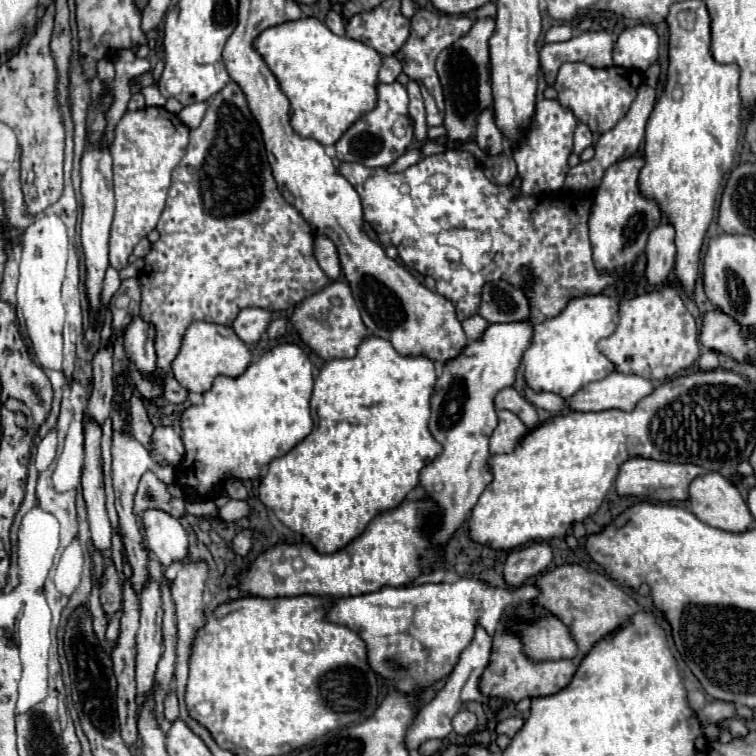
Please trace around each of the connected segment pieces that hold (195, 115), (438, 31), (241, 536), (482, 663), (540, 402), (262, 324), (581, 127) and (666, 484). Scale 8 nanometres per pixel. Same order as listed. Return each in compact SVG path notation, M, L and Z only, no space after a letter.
M194 103L194 105L188 105L184 107L178 117L190 127L190 129L196 129L204 117L204 111L206 111L206 103Z
M418 9L412 17L412 29L410 29L410 37L404 43L404 47L396 53L396 57L402 63L416 63L420 67L420 79L418 83L430 93L424 95L424 103L426 103L426 121L430 127L434 125L442 125L444 121L444 95L442 95L442 87L436 75L436 55L440 55L440 51L444 51L444 47L456 43L456 39L464 37L470 29L472 29L474 21L464 17L464 15L444 15L444 13L432 13L428 9Z
M242 529L240 533L236 533L236 537L232 539L232 551L238 553L240 557L246 557L252 549L252 529Z
M476 627L476 633L474 633L472 643L462 651L462 655L460 655L460 659L458 659L458 663L456 663L452 675L448 677L444 689L440 689L440 691L436 693L436 697L434 697L430 703L426 703L426 705L418 711L414 723L408 727L408 731L406 731L406 735L404 735L404 747L406 747L408 751L418 749L424 741L434 739L434 737L446 739L446 737L452 733L452 717L462 709L464 703L470 703L470 701L488 703L488 697L484 697L484 695L478 691L478 679L480 679L482 671L484 671L486 665L488 665L490 649L492 649L492 637L484 631L484 627Z
M528 385L524 387L524 397L534 407L538 407L538 409L546 409L546 411L552 411L552 413L560 413L560 411L566 409L566 401L560 395L554 395L554 393L536 393Z
M246 307L244 311L240 311L236 321L232 323L232 329L236 331L236 335L246 345L252 345L266 333L270 321L272 321L272 311L270 309Z
M578 123L576 127L576 133L574 133L574 153L582 153L586 147L590 147L594 143L594 137L592 137L592 131L586 123Z
M634 457L628 459L616 477L616 491L620 497L640 497L640 499L650 499L650 501L686 501L688 499L688 487L692 479L708 473L704 467L696 467L692 463L664 463L664 461L654 461L654 459L642 459Z

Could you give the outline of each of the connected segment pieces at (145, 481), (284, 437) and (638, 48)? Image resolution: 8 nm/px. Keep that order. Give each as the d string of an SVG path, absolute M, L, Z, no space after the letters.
M148 471L140 479L140 485L138 485L138 491L136 491L136 497L134 497L136 517L140 519L140 511L150 509L150 507L170 511L176 519L182 519L182 515L184 515L184 499L174 499L166 491L166 485L154 473Z
M280 343L266 351L236 379L216 377L204 403L182 413L186 459L184 477L178 477L178 483L186 487L188 497L208 497L228 473L238 479L254 479L260 475L260 467L306 439L312 431L312 385L312 361L294 343Z
M652 27L624 29L614 45L614 63L626 69L646 71L658 59L658 35Z

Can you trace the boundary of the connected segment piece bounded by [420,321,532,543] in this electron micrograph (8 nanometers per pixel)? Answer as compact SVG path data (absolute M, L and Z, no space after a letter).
M530 321L524 323L494 323L484 331L484 337L480 341L470 341L466 349L452 361L448 361L442 369L442 375L436 381L434 393L432 393L432 417L430 417L430 433L438 443L442 443L444 451L420 471L420 483L426 487L428 497L438 503L442 509L442 519L436 525L434 531L434 543L444 543L452 537L452 533L462 525L462 521L468 517L472 507L476 505L480 493L484 487L492 481L490 471L490 437L496 429L496 409L494 409L494 397L500 389L510 387L516 379L516 369L522 361L522 353L532 341L532 325Z

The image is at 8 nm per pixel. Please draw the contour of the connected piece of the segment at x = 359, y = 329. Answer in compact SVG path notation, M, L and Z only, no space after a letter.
M332 283L312 297L304 299L292 315L292 323L298 329L304 343L308 343L322 359L340 359L354 357L358 345L368 337L368 329L362 323L360 311L352 299L348 283Z

